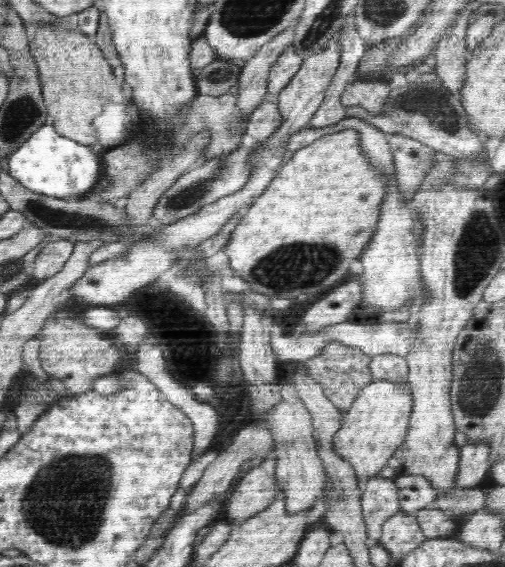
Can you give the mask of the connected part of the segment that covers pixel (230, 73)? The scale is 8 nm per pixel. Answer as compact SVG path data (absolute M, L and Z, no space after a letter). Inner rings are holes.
M215 59L200 69L200 74L194 77L198 95L222 96L238 84L242 68L235 65L233 59Z

